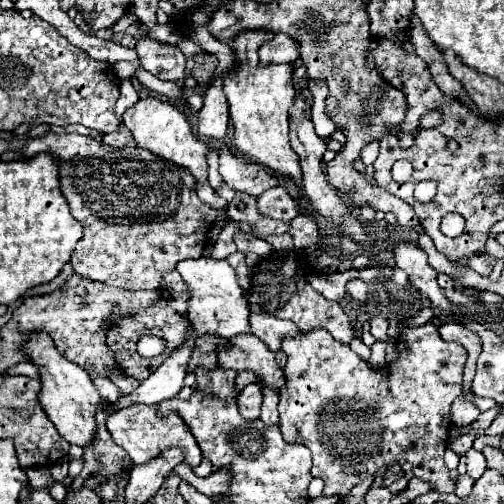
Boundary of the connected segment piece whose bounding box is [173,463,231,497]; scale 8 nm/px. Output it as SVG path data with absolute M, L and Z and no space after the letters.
M179 463L173 471L177 475L183 475L183 481L187 481L199 493L209 495L209 497L217 497L217 495L225 493L227 485L231 485L231 469L219 469L219 471L211 473L209 477L197 477L191 469L187 469L185 463Z

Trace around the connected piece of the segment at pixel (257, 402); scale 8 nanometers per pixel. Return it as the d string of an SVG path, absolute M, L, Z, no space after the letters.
M251 383L247 385L239 395L237 395L237 407L239 407L239 413L247 419L247 421L253 421L259 417L259 409L261 409L261 387L257 383Z

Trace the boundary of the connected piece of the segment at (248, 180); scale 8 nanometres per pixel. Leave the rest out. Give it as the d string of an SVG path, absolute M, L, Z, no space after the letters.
M227 147L219 149L219 173L229 187L253 197L259 197L263 191L279 183L263 165L239 159Z

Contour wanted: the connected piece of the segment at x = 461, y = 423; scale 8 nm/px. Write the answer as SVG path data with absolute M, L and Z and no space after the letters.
M457 397L451 405L451 421L457 427L469 427L477 421L477 415L479 409L471 401L465 401L465 397Z

